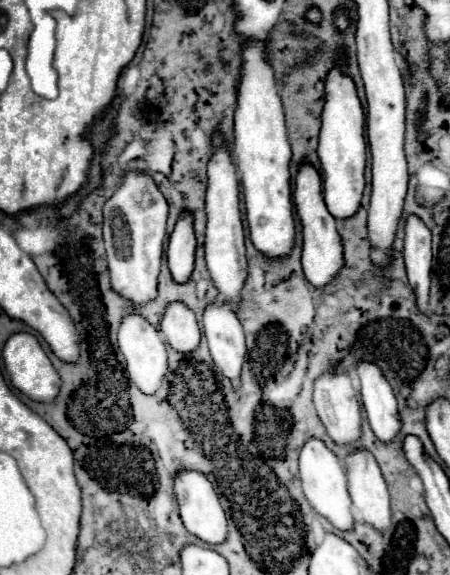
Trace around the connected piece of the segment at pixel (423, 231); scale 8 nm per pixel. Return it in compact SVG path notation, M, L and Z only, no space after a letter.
M410 215L406 221L406 239L404 239L404 259L408 285L414 289L418 309L428 311L428 289L430 289L430 269L432 269L432 233L416 217Z

